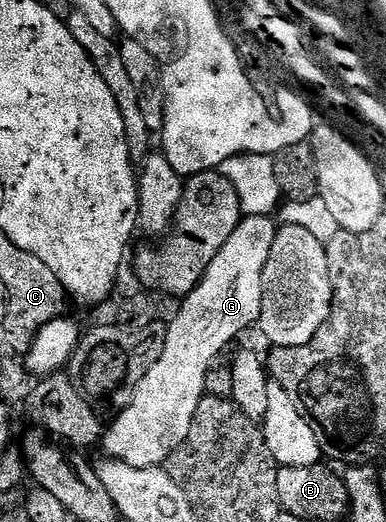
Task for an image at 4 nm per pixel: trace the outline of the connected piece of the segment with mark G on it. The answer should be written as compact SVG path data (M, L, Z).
M247 215L239 222L239 225L233 231L233 235L229 235L229 243L225 243L225 247L221 247L221 251L217 251L217 259L213 259L213 263L209 263L209 271L205 271L205 275L201 279L201 283L185 298L182 298L179 314L167 325L167 338L165 339L165 347L161 351L161 355L157 359L157 363L153 363L153 367L149 367L147 374L141 379L141 383L137 383L131 389L131 400L122 406L123 409L115 417L115 422L106 426L105 432L101 438L101 449L104 449L108 458L127 463L129 467L145 467L153 469L164 464L164 461L173 455L173 451L177 451L177 447L181 447L187 436L190 435L190 427L193 425L194 415L197 412L198 404L201 403L203 397L208 392L207 388L207 372L211 369L211 364L219 357L219 352L234 339L238 333L243 333L247 328L254 326L261 315L261 303L263 302L263 292L261 291L261 275L265 271L265 259L269 259L269 250L273 247L273 239L277 228L276 222L270 221L267 215Z

